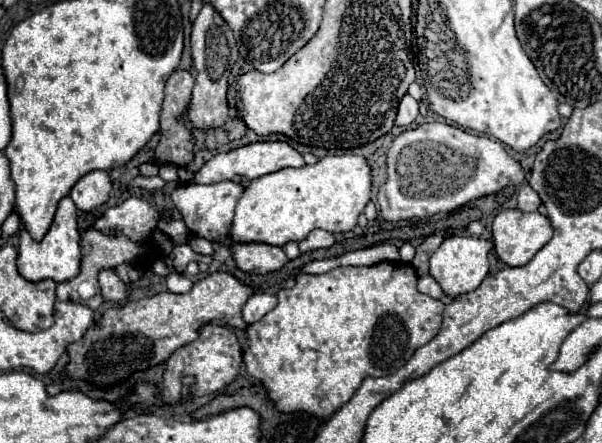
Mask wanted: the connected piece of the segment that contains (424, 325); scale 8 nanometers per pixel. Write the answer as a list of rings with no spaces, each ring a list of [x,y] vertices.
[[[378,263],[378,265],[370,265],[370,267],[338,267],[332,269],[328,273],[322,275],[298,275],[296,277],[296,287],[294,289],[282,289],[278,293],[278,305],[266,313],[266,317],[262,317],[260,321],[252,323],[246,327],[248,333],[248,349],[244,353],[244,365],[250,377],[256,377],[266,393],[270,393],[270,401],[274,401],[274,405],[278,405],[278,409],[282,409],[282,413],[294,413],[294,411],[306,411],[314,417],[318,417],[320,421],[330,419],[342,405],[346,405],[346,401],[350,401],[350,397],[356,393],[358,385],[366,379],[366,377],[386,377],[390,373],[396,373],[404,363],[408,363],[408,359],[414,355],[414,351],[422,345],[426,345],[428,341],[432,341],[440,329],[442,323],[442,301],[436,301],[428,295],[418,293],[416,289],[416,271],[412,265],[396,265],[396,263]]]

